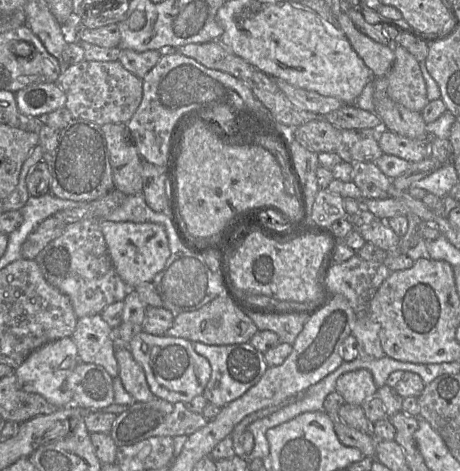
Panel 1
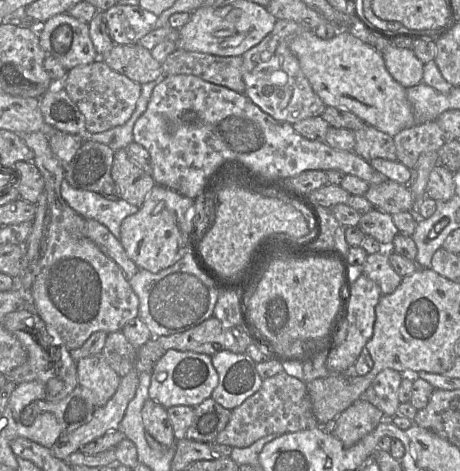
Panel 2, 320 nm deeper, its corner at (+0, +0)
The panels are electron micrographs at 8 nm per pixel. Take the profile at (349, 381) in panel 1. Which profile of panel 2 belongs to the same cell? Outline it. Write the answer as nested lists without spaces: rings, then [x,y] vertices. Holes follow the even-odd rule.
[[[361,397],[336,417],[332,434],[351,447],[382,421],[382,411]]]

